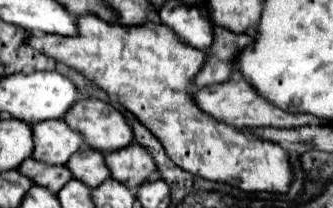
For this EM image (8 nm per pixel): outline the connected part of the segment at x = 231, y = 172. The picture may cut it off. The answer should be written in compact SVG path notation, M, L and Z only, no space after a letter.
M81 16L77 24L79 36L33 34L25 44L75 68L109 96L117 96L119 104L161 142L167 156L185 172L225 182L245 192L289 190L293 178L289 154L279 144L247 136L243 130L221 124L195 106L191 80L201 70L205 52L183 44L163 24L143 22L139 26L123 26L105 22L99 16Z

